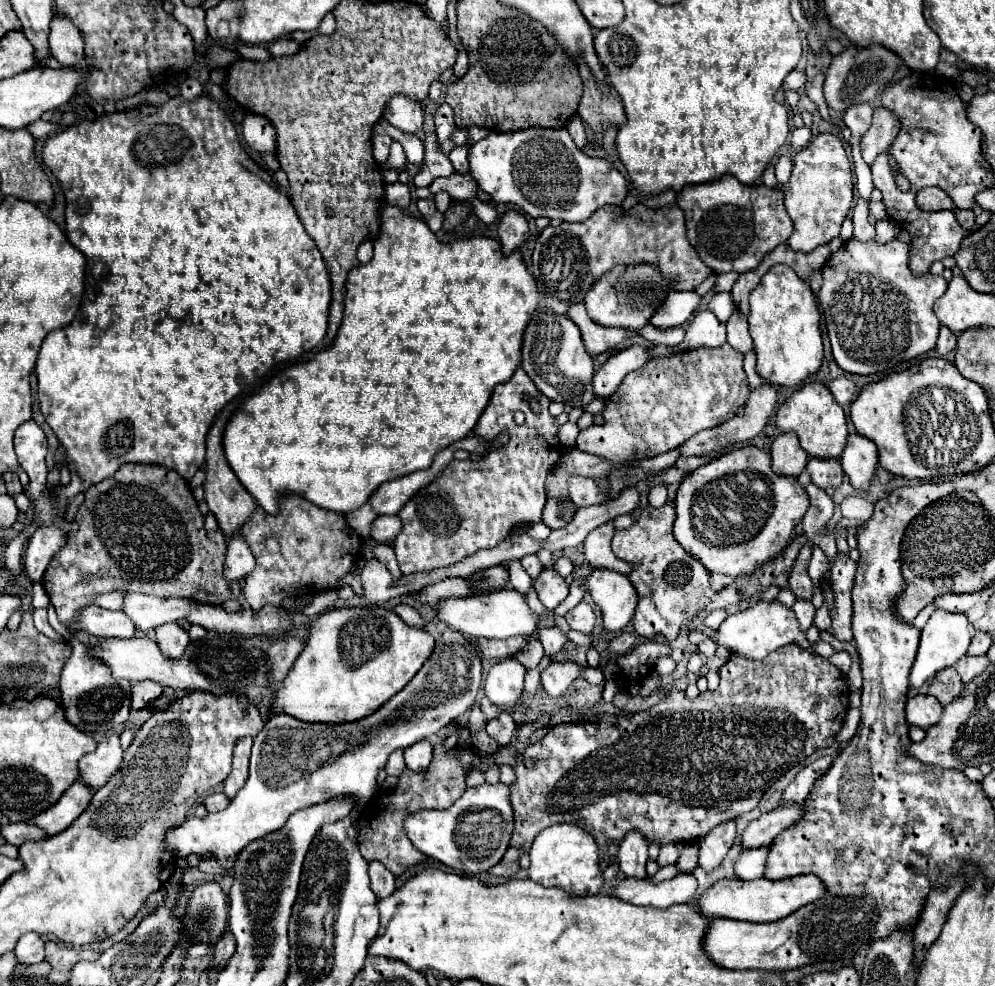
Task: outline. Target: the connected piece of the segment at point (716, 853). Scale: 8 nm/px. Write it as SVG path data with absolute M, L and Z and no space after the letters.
M734 820L712 828L712 832L708 832L704 836L704 840L700 840L698 866L702 866L704 872L712 872L714 868L718 868L720 862L724 860L724 856L728 854L730 846L734 844L734 838L736 838L736 822Z

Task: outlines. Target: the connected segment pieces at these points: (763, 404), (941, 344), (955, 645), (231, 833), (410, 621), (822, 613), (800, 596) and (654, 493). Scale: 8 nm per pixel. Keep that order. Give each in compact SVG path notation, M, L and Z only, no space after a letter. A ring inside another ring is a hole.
M764 382L760 388L752 390L752 394L750 394L750 398L746 402L746 408L744 408L744 416L732 418L732 420L728 420L728 424L724 422L724 424L720 424L720 426L716 426L712 430L698 432L696 436L692 436L688 442L684 442L680 446L680 454L682 456L702 456L702 454L708 454L708 452L714 452L714 450L720 450L720 448L724 448L724 450L734 448L736 444L744 444L746 440L756 438L764 430L770 414L774 412L776 398L778 398L778 388L768 384L768 382Z
M940 326L940 336L938 336L938 342L936 342L936 352L938 354L948 354L956 348L956 334L946 328L946 326Z
M936 610L920 634L916 662L910 672L910 686L920 688L926 682L926 678L932 678L938 670L944 670L944 668L956 664L962 656L966 656L966 650L970 646L970 638L972 638L972 628L970 628L966 614L952 614L946 610Z
M444 630L436 638L430 660L418 670L408 686L392 696L374 714L358 722L322 724L302 722L288 714L274 714L254 738L250 758L250 778L232 798L226 810L206 816L190 816L184 824L166 832L166 848L180 862L190 854L212 854L218 860L236 856L248 842L258 840L282 828L288 816L300 808L350 794L370 800L378 794L378 770L386 766L388 756L398 748L408 748L452 720L462 716L476 702L482 680L482 664L476 648L456 630ZM430 676L434 676L430 682Z
M398 604L398 606L394 608L394 612L396 612L408 626L426 628L426 622L424 622L424 618L418 614L416 608L412 608L412 606L408 606L408 604Z
M822 606L822 608L816 612L816 620L814 620L814 624L816 624L816 628L818 628L820 632L830 632L832 618L830 618L830 614L828 614L828 608L826 608L826 606Z
M806 542L800 548L798 560L794 562L794 568L790 572L788 578L788 588L794 592L796 600L810 600L816 592L816 586L812 582L812 578L808 576L808 562L810 562L810 554L812 554L812 542Z
M666 484L654 486L654 488L650 490L650 494L648 494L648 502L650 502L652 506L662 506L662 504L666 502L666 492L668 492L668 486L666 486Z

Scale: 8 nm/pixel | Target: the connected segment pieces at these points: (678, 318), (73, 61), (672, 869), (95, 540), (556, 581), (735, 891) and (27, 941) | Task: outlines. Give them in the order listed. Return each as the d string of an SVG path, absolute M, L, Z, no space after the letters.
M692 290L692 292L668 292L664 304L652 314L650 324L654 328L660 330L668 330L668 328L676 328L676 326L684 326L690 316L696 312L700 304L700 296Z
M56 14L52 18L50 28L50 54L62 64L62 66L78 66L84 58L84 42L80 32L74 28L74 24L68 20L68 16Z
M672 864L672 866L664 866L664 868L660 868L660 870L658 870L654 876L648 876L646 880L648 880L648 882L656 882L656 884L658 884L658 882L662 882L662 880L674 878L676 874L680 874L680 870L678 870L678 868Z
M124 464L118 472L100 484L94 484L84 492L84 504L80 506L76 518L80 524L78 532L68 532L66 546L48 564L42 586L56 608L62 624L68 624L74 614L92 604L98 594L120 590L120 592L142 592L160 598L190 598L198 604L220 606L226 600L240 596L240 582L224 578L224 552L226 538L220 530L206 530L204 516L200 514L196 500L190 492L186 480L164 466L146 464Z
M546 568L546 570L540 572L540 576L534 582L534 588L536 588L536 594L538 594L540 602L548 610L554 610L568 596L566 580L560 574L556 574L552 568Z
M804 874L804 876L796 876L796 878L784 878L784 880L740 880L740 878L730 878L730 880L720 880L716 882L712 888L708 888L700 900L700 912L706 918L712 916L722 916L722 918L732 918L732 920L746 920L746 922L776 922L782 920L790 914L794 914L796 910L800 910L806 904L812 904L820 898L824 898L826 894L826 886L818 876L812 874Z
M26 932L20 936L14 954L22 964L38 964L44 960L44 938L36 932Z

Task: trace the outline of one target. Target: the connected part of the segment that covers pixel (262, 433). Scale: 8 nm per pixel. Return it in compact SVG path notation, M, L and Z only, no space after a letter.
M384 204L380 218L382 218L382 230L374 242L374 258L368 264L360 264L356 270L348 274L346 294L344 294L344 318L342 318L342 326L336 334L334 344L328 350L318 352L310 362L294 364L278 372L262 388L258 388L256 394L250 394L240 404L240 408L230 416L226 424L224 452L228 458L228 464L232 466L242 486L256 498L256 502L266 512L278 512L276 500L284 492L300 494L302 498L316 504L318 508L340 512L340 514L360 508L362 504L368 502L368 496L380 484L430 468L434 456L440 450L472 434L480 418L480 412L484 412L484 408L488 406L488 400L496 384L502 384L504 380L512 378L512 372L520 368L524 330L528 322L532 320L538 308L538 298L540 298L536 280L528 272L520 250L512 252L510 256L504 256L500 252L498 240L486 238L486 236L470 236L470 238L456 240L456 244L442 244L430 232L424 220L418 220L417 217L410 216L404 210L390 206L390 204Z

